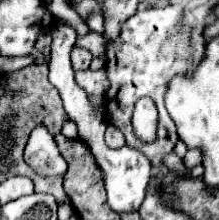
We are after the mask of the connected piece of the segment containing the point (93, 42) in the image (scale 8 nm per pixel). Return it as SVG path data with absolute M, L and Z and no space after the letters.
M91 31L85 36L78 36L75 47L89 50L94 57L105 54L106 41L103 36L97 32Z

